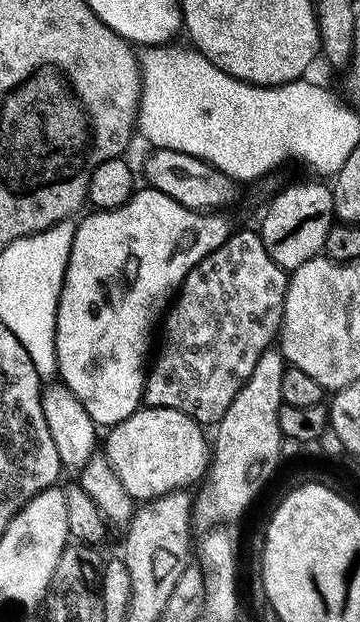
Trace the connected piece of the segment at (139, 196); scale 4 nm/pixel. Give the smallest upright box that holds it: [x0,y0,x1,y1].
[55,187,233,427]

